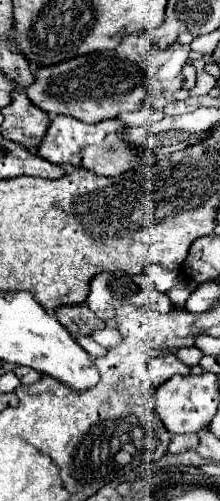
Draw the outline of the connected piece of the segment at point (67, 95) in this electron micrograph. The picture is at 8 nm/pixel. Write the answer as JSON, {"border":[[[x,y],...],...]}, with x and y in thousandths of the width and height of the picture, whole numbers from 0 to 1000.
{"border":[[[618,64],[564,72],[536,96],[500,104],[418,104],[227,136],[173,136],[155,164],[118,172],[118,188],[155,212],[227,232],[300,228],[409,248],[636,216],[745,220],[773,204],[800,204],[791,188],[836,172],[827,136],[855,108],[864,92],[836,88],[782,88],[755,104],[727,104],[673,68]]]}

